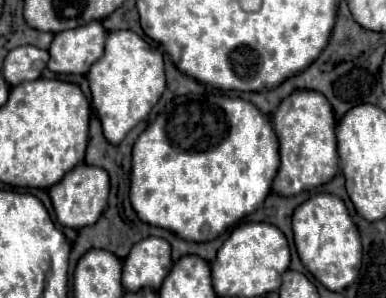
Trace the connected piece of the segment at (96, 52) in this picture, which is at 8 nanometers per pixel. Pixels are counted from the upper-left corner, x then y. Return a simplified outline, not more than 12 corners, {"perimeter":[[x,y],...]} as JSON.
{"perimeter":[[101,21],[55,33],[53,73],[85,75],[103,55]]}

